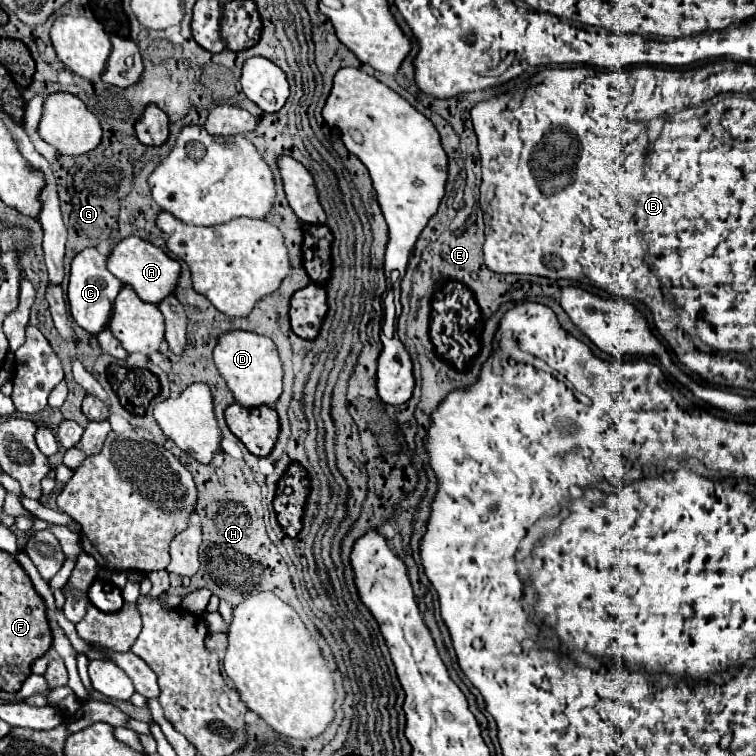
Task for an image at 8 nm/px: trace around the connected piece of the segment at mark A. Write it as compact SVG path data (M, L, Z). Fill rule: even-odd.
M125 237L121 239L107 257L107 269L123 283L135 289L135 293L147 303L159 303L163 297L171 295L177 285L179 277L179 263L171 259L163 249L155 247L153 243L139 239L139 237Z

